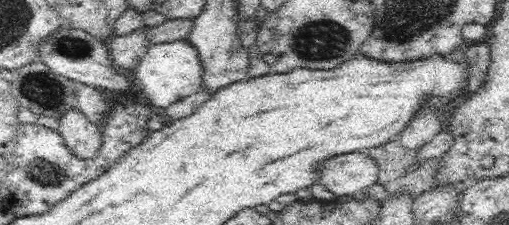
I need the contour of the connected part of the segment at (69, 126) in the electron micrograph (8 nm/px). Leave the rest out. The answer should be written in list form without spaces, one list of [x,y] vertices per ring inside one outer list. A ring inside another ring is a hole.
[[[76,107],[67,108],[58,118],[58,132],[64,136],[65,144],[78,157],[91,158],[98,150],[100,126],[92,123],[84,112]]]

